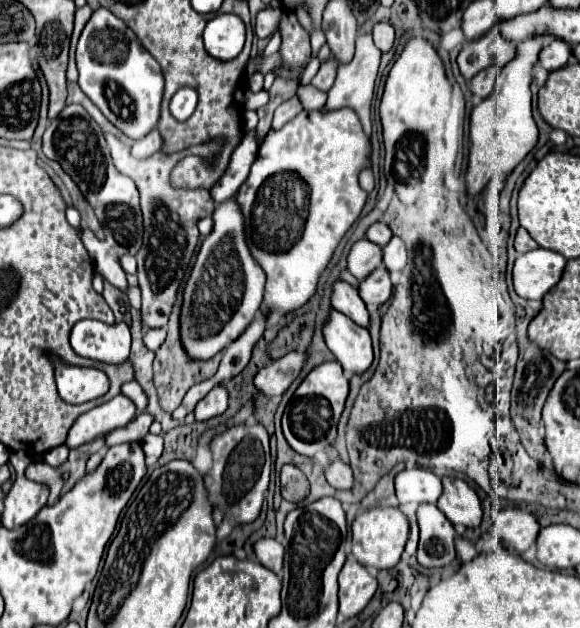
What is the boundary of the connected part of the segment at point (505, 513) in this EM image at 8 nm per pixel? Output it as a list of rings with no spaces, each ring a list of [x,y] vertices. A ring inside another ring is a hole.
[[[502,508],[494,514],[494,532],[516,554],[522,554],[536,542],[538,530],[540,524],[528,510]]]

